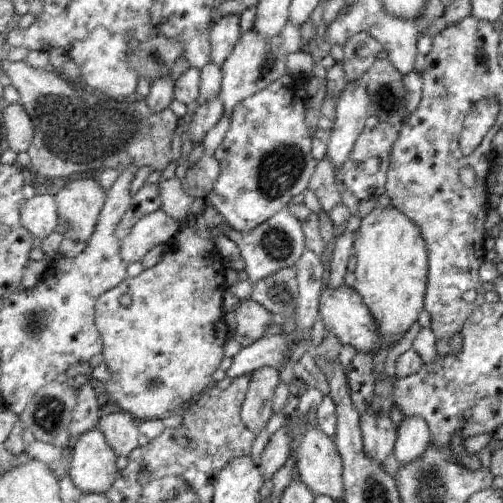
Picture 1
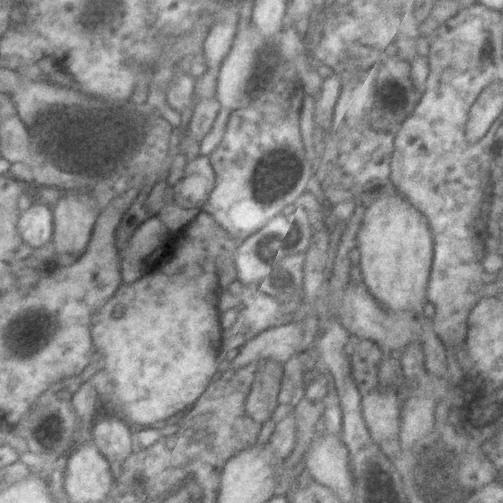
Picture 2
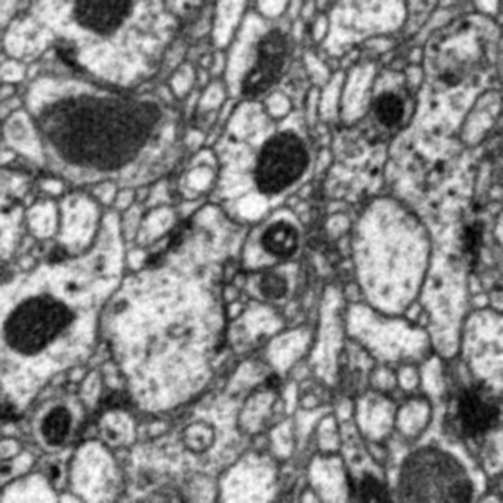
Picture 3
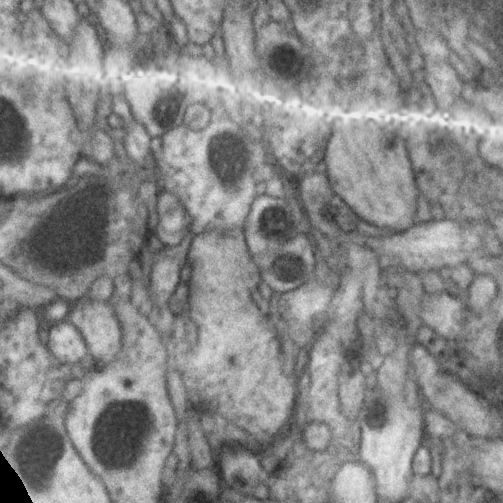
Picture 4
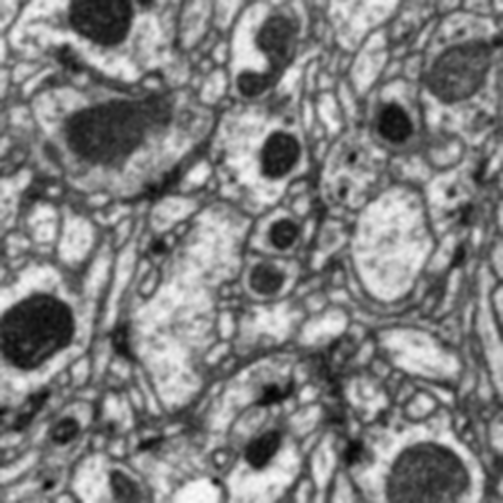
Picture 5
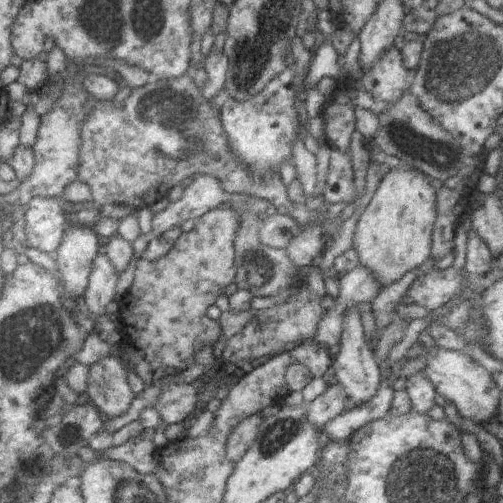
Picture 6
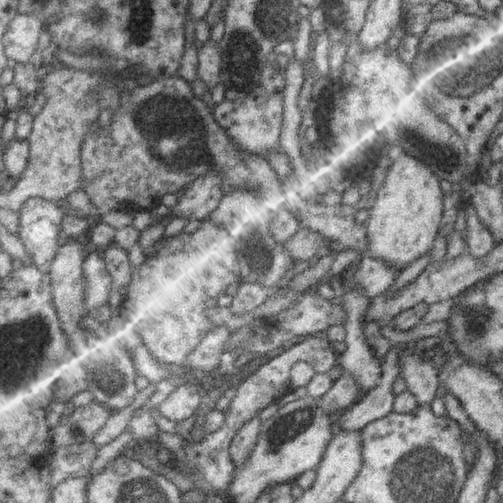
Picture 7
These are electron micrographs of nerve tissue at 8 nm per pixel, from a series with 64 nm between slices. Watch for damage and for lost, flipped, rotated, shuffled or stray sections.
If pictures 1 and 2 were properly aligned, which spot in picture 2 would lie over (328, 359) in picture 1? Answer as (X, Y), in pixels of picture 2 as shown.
(333, 350)

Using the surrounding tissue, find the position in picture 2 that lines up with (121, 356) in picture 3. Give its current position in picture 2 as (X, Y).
(116, 365)

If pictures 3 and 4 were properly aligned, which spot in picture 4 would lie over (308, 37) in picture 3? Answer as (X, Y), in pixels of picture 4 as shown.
(172, 42)

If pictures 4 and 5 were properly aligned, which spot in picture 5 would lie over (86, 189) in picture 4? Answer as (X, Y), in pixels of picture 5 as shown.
(145, 103)

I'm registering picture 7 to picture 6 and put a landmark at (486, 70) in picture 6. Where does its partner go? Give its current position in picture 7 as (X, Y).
(490, 66)

